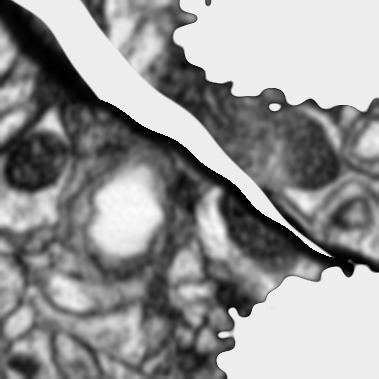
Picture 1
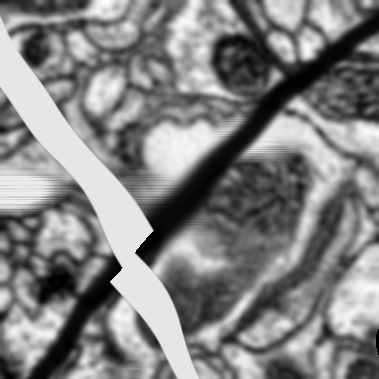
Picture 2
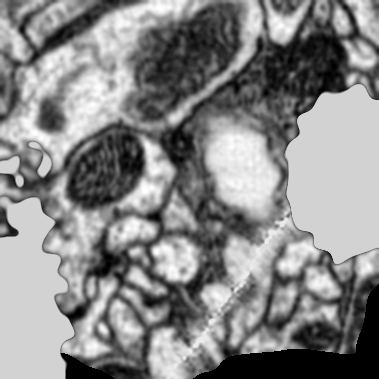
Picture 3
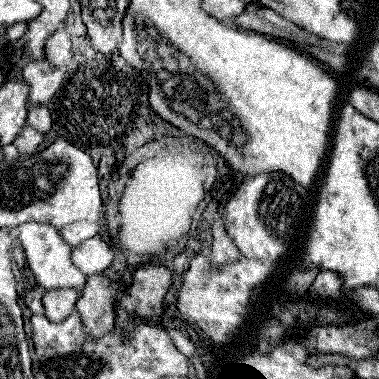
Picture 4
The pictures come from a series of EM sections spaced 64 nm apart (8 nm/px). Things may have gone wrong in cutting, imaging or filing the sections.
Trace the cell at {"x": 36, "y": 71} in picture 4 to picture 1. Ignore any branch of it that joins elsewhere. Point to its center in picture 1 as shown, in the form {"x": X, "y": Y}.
{"x": 11, "y": 94}

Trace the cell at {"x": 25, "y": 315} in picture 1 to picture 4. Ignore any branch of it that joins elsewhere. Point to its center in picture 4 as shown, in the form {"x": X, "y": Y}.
{"x": 58, "y": 304}

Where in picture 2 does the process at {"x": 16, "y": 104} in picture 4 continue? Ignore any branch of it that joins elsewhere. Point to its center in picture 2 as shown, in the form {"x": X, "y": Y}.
{"x": 285, "y": 6}

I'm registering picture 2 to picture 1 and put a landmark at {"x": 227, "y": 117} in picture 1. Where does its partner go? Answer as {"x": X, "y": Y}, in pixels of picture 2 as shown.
{"x": 257, "y": 223}

